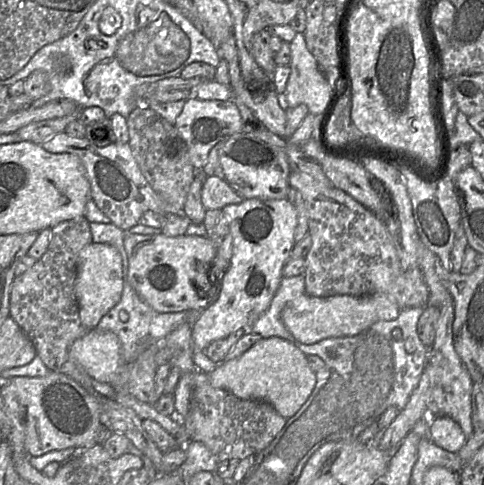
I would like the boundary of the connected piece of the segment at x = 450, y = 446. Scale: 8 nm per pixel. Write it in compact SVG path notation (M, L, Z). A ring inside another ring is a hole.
M439 416L430 421L429 439L448 452L458 453L466 443L467 437L453 419Z

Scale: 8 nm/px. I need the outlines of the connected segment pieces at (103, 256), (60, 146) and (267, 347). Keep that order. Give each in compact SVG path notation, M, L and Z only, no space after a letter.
M91 242L81 249L77 258L75 296L82 325L96 328L100 319L115 306L122 294L122 260L119 251L106 243Z
M61 132L43 142L41 146L50 153L70 153L80 158L91 186L91 198L110 222L122 231L128 231L139 224L139 219L148 210L168 215L166 203L147 182L128 143L113 142L107 146L98 147L85 137L71 137Z
M277 336L261 338L242 355L218 364L208 376L214 388L227 390L241 399L265 401L286 419L298 412L316 384L316 372L310 368L307 355Z

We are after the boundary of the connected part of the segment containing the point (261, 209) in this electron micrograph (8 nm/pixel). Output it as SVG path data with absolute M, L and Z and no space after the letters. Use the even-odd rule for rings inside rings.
M244 199L239 204L222 208L232 235L232 257L225 272L218 298L204 309L191 329L195 352L203 351L211 342L250 327L269 307L283 278L282 269L290 259L295 244L297 214L287 199Z

